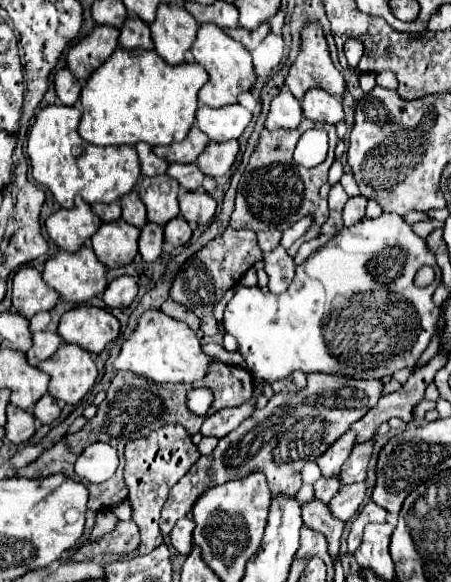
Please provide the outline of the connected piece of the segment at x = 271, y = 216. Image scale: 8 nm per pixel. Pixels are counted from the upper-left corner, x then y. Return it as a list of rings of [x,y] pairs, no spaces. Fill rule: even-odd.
[[[307,118],[295,128],[295,130],[263,130],[259,136],[259,142],[255,146],[255,152],[249,158],[249,164],[241,176],[239,188],[237,188],[237,200],[235,200],[235,210],[231,214],[231,226],[235,230],[239,228],[247,228],[247,230],[287,230],[289,226],[293,226],[297,220],[311,216],[317,222],[313,224],[313,228],[309,228],[307,232],[307,240],[315,238],[319,228],[323,226],[323,222],[329,216],[327,210],[327,200],[319,196],[319,188],[327,182],[327,172],[329,166],[335,160],[335,144],[337,144],[337,134],[335,134],[335,126],[327,124],[327,122],[307,122]],[[311,128],[323,128],[329,134],[329,150],[327,150],[327,158],[325,162],[317,164],[321,168],[305,168],[293,162],[293,150],[297,140],[301,138],[303,132],[311,130]]]

